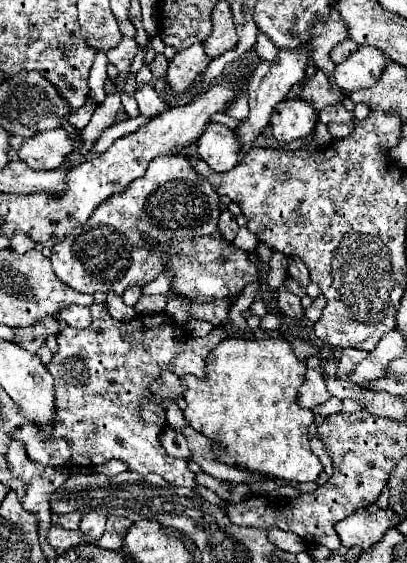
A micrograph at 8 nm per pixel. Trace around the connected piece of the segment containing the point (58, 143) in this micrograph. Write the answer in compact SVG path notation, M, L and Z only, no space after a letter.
M58 127L24 139L18 157L32 169L58 169L74 147L80 147L80 137L70 139L66 131Z

